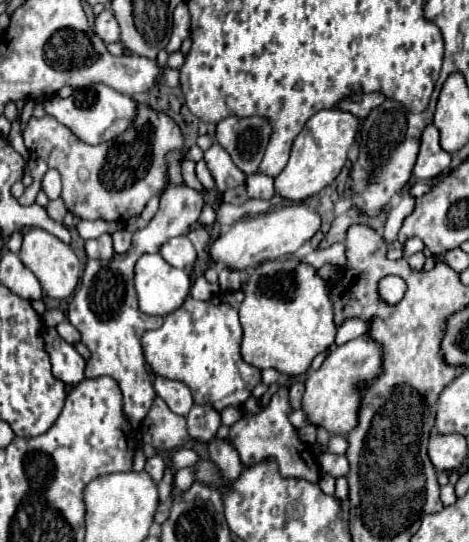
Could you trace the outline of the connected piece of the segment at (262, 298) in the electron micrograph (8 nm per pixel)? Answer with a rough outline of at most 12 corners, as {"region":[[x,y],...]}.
{"region":[[261,262],[241,284],[241,356],[285,376],[335,342],[311,264]]}

